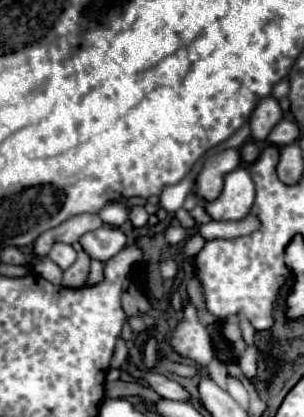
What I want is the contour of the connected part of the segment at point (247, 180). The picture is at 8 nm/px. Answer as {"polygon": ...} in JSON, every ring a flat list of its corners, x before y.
{"polygon":[[235,168,225,176,225,186,215,202,205,204,213,220,241,220,255,200,255,184,245,168]]}

